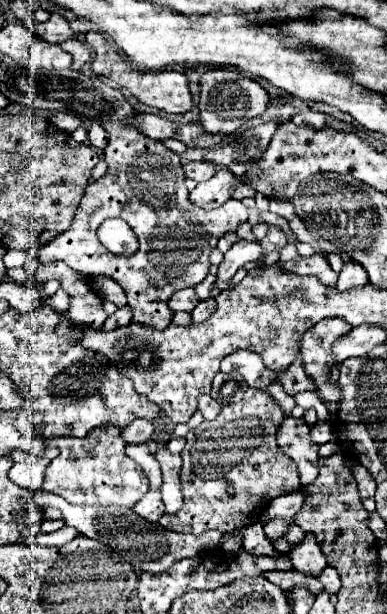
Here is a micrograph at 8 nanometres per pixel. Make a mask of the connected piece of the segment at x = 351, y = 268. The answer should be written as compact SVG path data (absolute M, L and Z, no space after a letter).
M346 261L342 271L340 271L340 277L338 277L338 285L336 289L340 291L346 291L346 289L352 289L352 287L364 287L368 285L368 275L364 273L364 267L356 261Z

